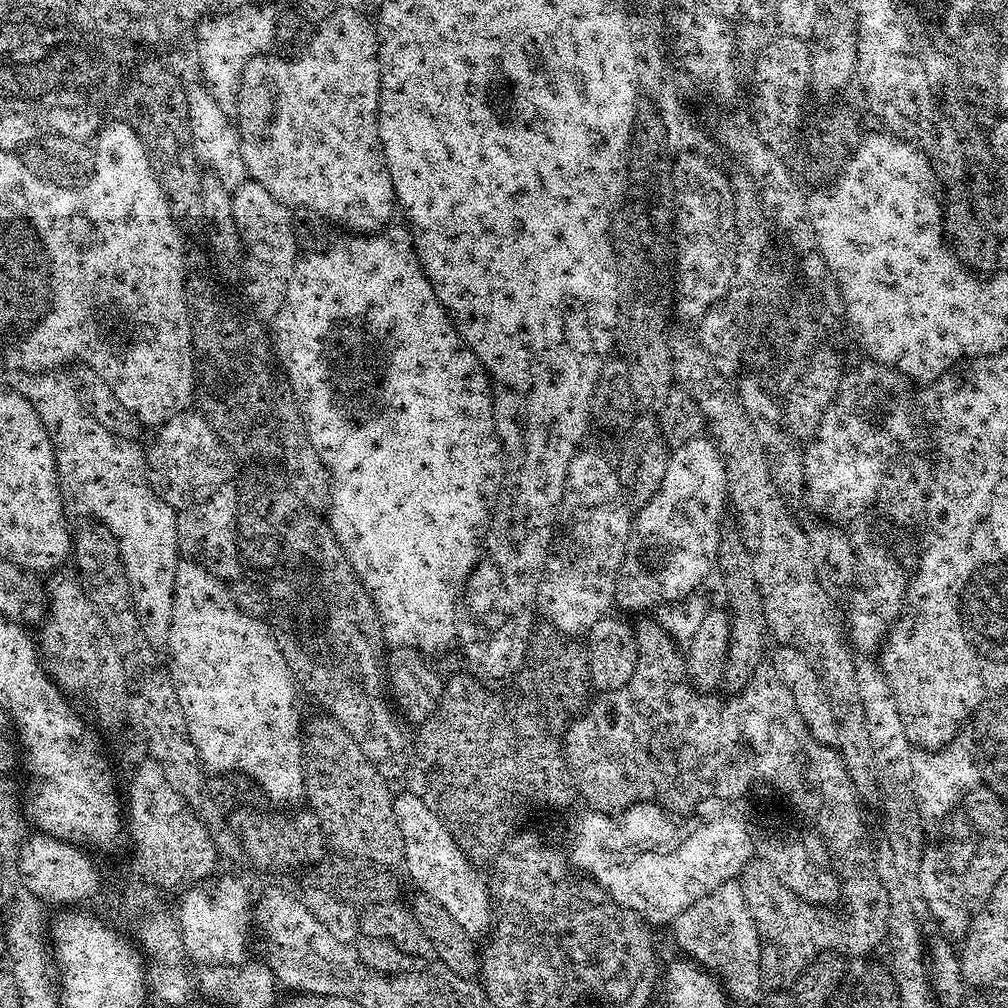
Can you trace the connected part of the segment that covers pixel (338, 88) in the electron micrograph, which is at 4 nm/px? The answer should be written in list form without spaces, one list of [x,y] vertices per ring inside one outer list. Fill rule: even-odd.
[[[347,6],[337,7],[330,18],[315,25],[310,46],[301,56],[294,60],[285,60],[283,56],[265,54],[250,58],[246,62],[246,70],[242,70],[242,82],[238,90],[238,102],[236,103],[235,119],[238,121],[238,129],[241,142],[242,159],[245,162],[247,175],[258,181],[278,202],[287,204],[289,208],[309,208],[318,214],[322,214],[332,224],[341,229],[349,228],[352,234],[375,234],[389,227],[393,219],[392,211],[397,211],[398,201],[396,191],[390,178],[390,170],[386,166],[384,151],[378,138],[378,102],[380,101],[380,59],[378,58],[378,28],[364,17],[365,13],[358,8]]]

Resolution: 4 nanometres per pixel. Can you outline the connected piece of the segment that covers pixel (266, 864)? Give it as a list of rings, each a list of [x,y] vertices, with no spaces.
[[[235,808],[228,816],[228,825],[238,838],[240,851],[256,868],[264,872],[288,872],[291,868],[311,869],[326,854],[326,841],[322,826],[311,810],[272,810]]]

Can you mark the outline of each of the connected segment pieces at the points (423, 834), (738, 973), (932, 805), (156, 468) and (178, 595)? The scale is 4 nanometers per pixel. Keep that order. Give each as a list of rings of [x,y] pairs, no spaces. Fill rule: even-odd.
[[[404,790],[400,796],[397,795],[392,802],[392,809],[396,815],[396,821],[400,823],[400,833],[404,839],[404,859],[403,867],[408,867],[408,876],[417,884],[419,891],[423,895],[434,898],[434,902],[438,902],[442,906],[442,910],[450,913],[450,918],[454,918],[454,922],[458,922],[458,926],[469,930],[477,930],[476,928],[487,929],[494,920],[494,904],[490,899],[490,884],[478,869],[472,865],[473,861],[464,855],[456,842],[456,836],[450,831],[447,824],[440,817],[434,814],[434,810],[430,810],[430,806],[426,806],[422,802],[422,798],[418,798],[414,793]]]
[[[728,880],[718,890],[710,890],[706,898],[698,898],[694,906],[686,906],[682,914],[670,925],[672,936],[685,957],[691,958],[707,972],[711,972],[723,985],[733,1001],[755,1005],[762,995],[764,979],[760,969],[760,939],[758,926],[746,906],[742,886]]]
[[[962,734],[951,744],[939,750],[915,749],[915,792],[920,815],[927,831],[943,827],[945,818],[963,803],[964,797],[972,789],[981,785],[980,768],[976,765],[972,740]]]
[[[185,410],[169,418],[165,424],[159,425],[152,445],[146,448],[146,471],[148,484],[156,491],[157,496],[174,509],[181,510],[192,507],[214,494],[220,486],[233,483],[232,475],[236,472],[238,461],[231,450],[220,441],[220,435],[210,426],[210,422],[199,410]]]
[[[182,558],[178,562],[178,566],[176,567],[176,573],[174,574],[174,606],[172,607],[172,617],[170,618],[170,634],[168,635],[168,639],[166,641],[166,649],[168,648],[168,660],[166,656],[166,664],[170,669],[170,675],[172,677],[172,685],[174,686],[174,690],[178,694],[178,702],[182,706],[182,714],[186,718],[186,726],[190,730],[190,738],[194,742],[194,746],[198,750],[198,758],[200,759],[200,763],[204,765],[205,769],[209,773],[213,772],[241,772],[242,774],[246,774],[250,779],[256,783],[260,789],[264,791],[265,797],[269,801],[273,800],[273,805],[276,806],[296,806],[296,804],[305,799],[304,795],[304,765],[306,763],[306,744],[302,739],[302,720],[300,724],[300,696],[302,697],[302,689],[299,684],[296,683],[296,678],[293,676],[292,671],[290,670],[290,666],[286,662],[286,658],[282,658],[282,650],[278,650],[278,642],[274,642],[274,634],[272,633],[269,621],[267,619],[261,618],[259,615],[243,612],[242,609],[239,608],[238,605],[234,602],[234,598],[232,597],[232,593],[230,591],[229,585],[225,583],[225,581],[220,580],[215,576],[214,573],[207,570],[203,564],[201,564],[198,560],[193,558]]]

